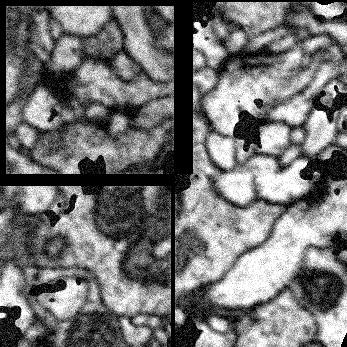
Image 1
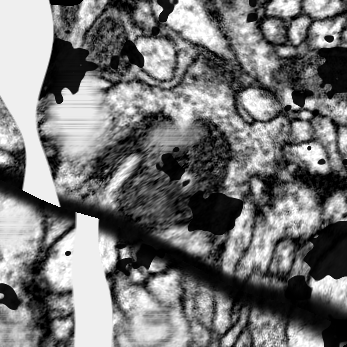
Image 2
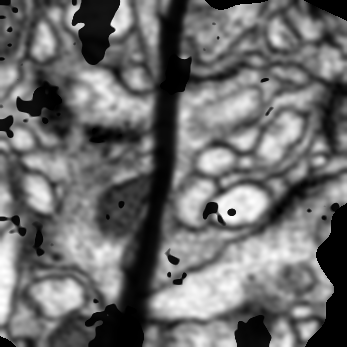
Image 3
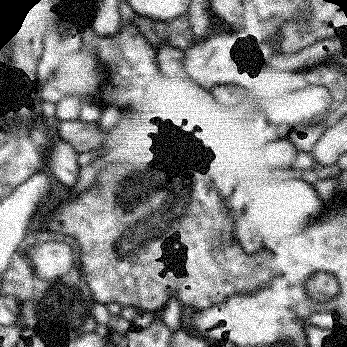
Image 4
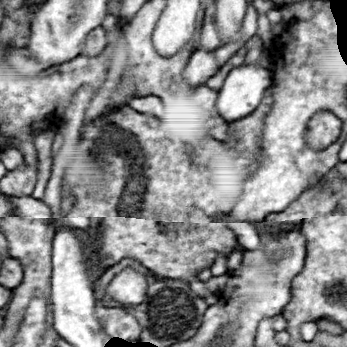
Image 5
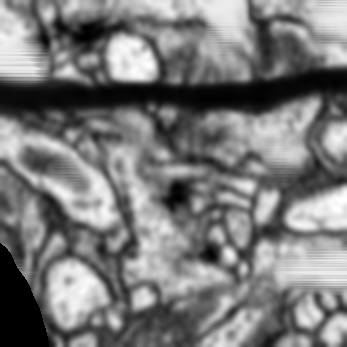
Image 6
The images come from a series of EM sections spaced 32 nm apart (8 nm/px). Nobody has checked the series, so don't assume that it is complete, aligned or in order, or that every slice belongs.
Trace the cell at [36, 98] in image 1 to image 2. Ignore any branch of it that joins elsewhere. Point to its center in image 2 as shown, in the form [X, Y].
[310, 158]

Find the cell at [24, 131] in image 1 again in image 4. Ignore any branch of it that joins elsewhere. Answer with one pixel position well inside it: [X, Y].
[68, 107]

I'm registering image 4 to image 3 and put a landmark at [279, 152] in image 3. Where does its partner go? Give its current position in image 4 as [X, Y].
[331, 157]

